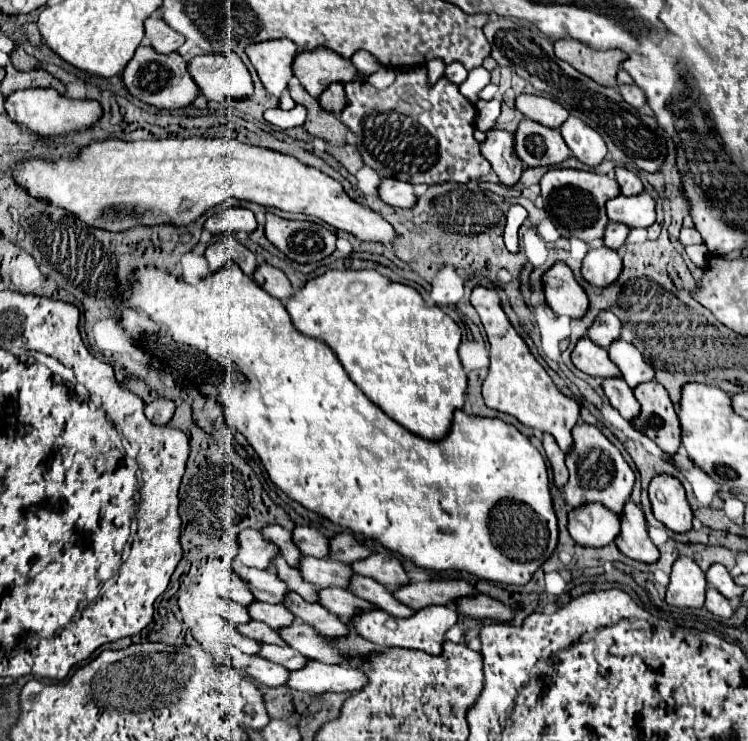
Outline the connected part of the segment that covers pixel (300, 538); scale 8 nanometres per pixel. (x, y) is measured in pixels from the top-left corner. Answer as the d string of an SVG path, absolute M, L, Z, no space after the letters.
M298 525L292 529L292 541L302 551L302 555L328 557L328 537L318 533L308 525Z

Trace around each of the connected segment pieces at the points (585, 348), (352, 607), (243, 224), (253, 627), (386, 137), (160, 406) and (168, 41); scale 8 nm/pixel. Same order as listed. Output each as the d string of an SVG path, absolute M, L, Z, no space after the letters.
M588 337L578 339L572 351L572 363L592 377L618 377L618 369L610 363L606 349L592 343Z
M342 587L322 589L322 591L318 591L318 599L320 599L320 605L324 605L334 615L342 615L348 619L350 619L350 615L354 615L354 611L374 609L372 603L352 595L348 589L342 589Z
M228 207L222 213L214 213L206 219L204 229L210 233L236 233L236 231L254 231L256 217L250 209Z
M248 621L248 623L242 623L242 625L236 625L236 629L244 635L244 637L250 637L254 641L260 641L260 643L274 643L274 645L282 645L284 647L284 641L278 637L278 633L268 627L266 623L260 623L260 621Z
M426 65L400 67L396 69L396 81L388 89L376 89L368 81L344 85L348 103L338 119L356 135L362 161L380 177L408 183L468 183L488 175L492 167L480 155L478 141L472 135L476 107L446 77L428 85L426 71Z
M156 399L152 401L150 405L146 405L144 409L144 415L148 421L152 421L154 425L166 425L170 419L172 419L172 413L174 413L174 401L168 401L168 399Z
M152 15L144 21L146 39L158 53L172 53L178 51L178 47L184 43L184 37L170 29L158 15Z

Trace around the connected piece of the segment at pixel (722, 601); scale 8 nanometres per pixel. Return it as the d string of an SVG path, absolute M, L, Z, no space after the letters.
M708 587L706 589L706 603L704 603L704 607L710 611L710 613L714 613L714 615L718 615L718 617L732 617L732 607L730 607L730 601L726 599L726 597L722 597L716 589L712 589L712 587Z

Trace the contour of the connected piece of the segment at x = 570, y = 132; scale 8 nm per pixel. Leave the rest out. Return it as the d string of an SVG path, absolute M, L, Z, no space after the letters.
M568 117L566 123L562 123L560 133L566 145L570 147L572 155L578 157L582 163L596 167L606 157L606 143L600 137L600 133L588 127L578 117Z

